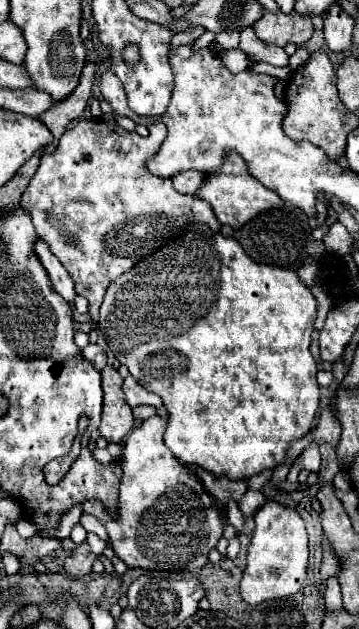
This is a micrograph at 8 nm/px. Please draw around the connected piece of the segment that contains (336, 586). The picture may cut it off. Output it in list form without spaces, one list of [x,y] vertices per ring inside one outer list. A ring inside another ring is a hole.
[[[329,578],[329,580],[327,580],[324,603],[329,612],[337,612],[337,610],[342,607],[342,595],[340,591],[340,584],[337,578]]]

